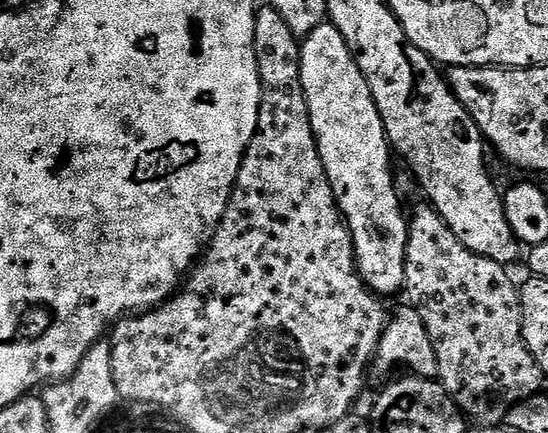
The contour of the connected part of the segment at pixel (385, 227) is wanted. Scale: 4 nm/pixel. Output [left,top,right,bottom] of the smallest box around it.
[300,21,409,297]

